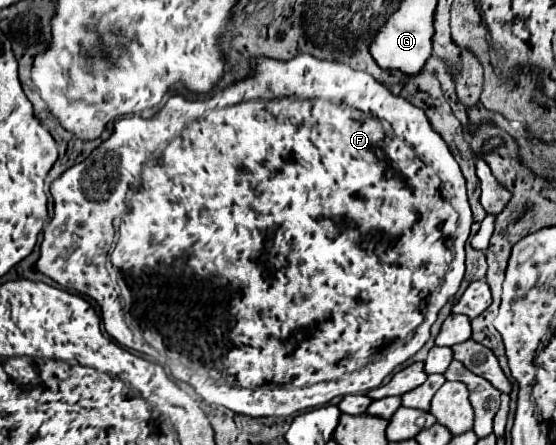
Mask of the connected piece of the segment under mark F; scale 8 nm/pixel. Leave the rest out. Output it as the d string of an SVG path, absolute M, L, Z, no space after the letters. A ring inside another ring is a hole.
M300 53L300 55L296 55L296 57L292 57L292 59L288 59L288 61L280 61L280 59L272 59L272 57L262 57L262 55L260 55L260 57L252 57L252 59L250 59L250 75L248 75L248 77L246 77L246 79L242 79L242 81L238 81L238 83L234 83L234 85L230 85L230 87L226 87L226 89L222 89L222 91L218 91L218 93L216 93L216 95L212 95L212 97L206 97L206 99L196 99L196 101L188 101L188 99L184 99L184 97L180 97L180 95L174 95L174 97L170 97L170 99L168 99L168 101L166 101L166 105L164 105L164 107L162 107L162 109L160 109L160 111L158 111L158 113L156 113L156 115L154 115L154 117L152 117L152 119L142 119L142 117L138 117L138 115L134 115L134 117L122 117L122 119L116 119L116 121L114 121L114 131L112 131L112 137L110 137L110 139L106 139L106 141L102 141L102 143L100 143L100 145L98 145L98 147L96 147L96 149L94 149L94 151L92 151L92 153L90 153L90 155L88 155L88 157L86 157L86 159L84 159L84 161L82 161L82 163L76 163L76 165L74 165L74 167L70 167L70 169L68 169L68 171L64 171L64 173L62 173L62 175L60 175L60 177L58 177L58 179L56 179L56 181L54 181L54 183L52 183L52 185L50 185L50 193L52 193L52 199L54 199L54 217L52 217L52 219L50 219L50 223L48 223L48 227L46 227L46 231L44 231L44 241L42 241L42 245L40 245L40 259L38 259L38 271L42 271L42 273L44 273L44 275L50 275L50 277L52 277L52 279L54 279L54 281L56 281L56 283L58 283L58 285L60 285L60 287L64 287L64 289L72 289L72 291L76 291L76 293L80 293L80 295L86 295L86 297L92 297L92 299L94 299L94 301L96 301L96 303L98 303L98 305L100 305L100 309L102 309L102 319L104 319L104 329L106 329L106 333L108 333L108 335L110 335L110 337L112 337L112 339L116 339L116 341L118 341L118 343L120 343L120 345L124 345L124 347L128 347L128 349L134 349L134 351L140 351L140 353L144 353L144 355L148 355L148 357L152 357L152 359L154 359L154 361L156 361L156 363L160 363L160 365L162 365L162 367L168 367L168 369L170 369L170 373L172 373L172 377L174 377L174 379L178 379L178 381L184 381L184 383L188 383L188 385L192 385L192 387L194 387L194 391L196 391L196 393L198 393L198 395L200 395L200 397L202 397L202 399L204 399L204 401L206 401L206 403L216 403L216 405L224 405L224 407L228 407L228 409L232 409L232 411L234 411L234 413L242 413L242 415L248 415L248 417L268 417L268 415L274 415L274 417L288 417L288 415L294 415L294 413L300 413L300 411L304 411L304 409L312 409L312 407L320 407L320 405L326 405L326 403L328 403L328 401L332 401L332 399L334 399L334 397L344 397L344 395L354 395L354 393L366 393L366 391L370 391L370 389L376 389L376 387L380 387L380 385L382 385L382 381L384 381L384 379L386 379L386 377L388 377L388 375L390 375L390 373L392 373L392 371L394 371L394 369L396 369L396 367L398 367L398 365L402 365L402 363L404 363L404 361L406 361L406 359L410 359L410 357L412 357L412 355L414 355L414 353L416 353L416 351L418 351L418 349L420 349L420 347L422 347L422 345L424 345L424 343L426 343L426 341L428 341L428 337L430 337L430 325L432 325L432 323L434 323L434 321L436 321L436 315L438 315L438 311L440 311L440 309L442 309L442 307L444 307L444 305L446 305L446 303L448 303L448 299L450 299L450 297L452 297L452 295L454 295L454 293L456 293L456 291L458 291L458 287L460 287L460 283L462 283L462 277L464 277L464 243L466 243L466 239L468 239L468 235L470 235L470 225L472 225L472 211L470 211L470 203L468 203L468 195L466 195L466 179L464 179L464 175L462 175L462 171L460 171L460 165L458 165L458 163L456 163L456 159L454 159L454 155L452 155L452 153L450 153L450 149L448 149L448 145L446 145L446 143L444 143L444 139L442 139L442 137L440 137L440 135L438 135L438 133L436 133L436 131L434 131L434 129L432 129L432 127L430 127L430 123L428 123L428 119L426 119L426 115L424 115L424 111L422 111L422 109L418 109L418 107L414 107L414 105L412 105L412 103L410 103L410 101L406 101L406 99L404 99L404 97L398 97L398 95L392 95L392 93L390 93L390 91L388 91L388 89L386 89L386 87L384 87L384 85L382 85L382 83L378 83L378 81L376 81L376 79L374 79L374 77L372 77L372 75L368 75L368 73L366 73L366 71L356 71L356 69L350 69L350 67L348 67L348 65L342 65L342 63L338 63L338 61L322 61L322 59L318 59L318 57L312 57L312 55L308 55L308 53ZM130 182L140 182L140 183L138 183L138 187L136 187L136 183L132 183L132 195L130 195L130 201L128 201L128 213L126 213L126 215L124 215L124 197L126 197L126 193L128 193L128 185L130 185ZM120 215L124 215L124 217L122 217L122 223L120 223L120 239L118 239L118 243L116 243L116 249L114 249L114 251L112 251L112 263L114 263L114 265L116 265L116 267L118 267L118 269L120 269L120 273L122 273L122 277L124 277L124 281L126 281L126 285L128 285L128 289L130 289L130 309L128 309L128 311L126 311L126 321L124 321L124 311L122 311L122 303L120 303L120 299L119 299L119 294L118 294L118 292L117 292L117 291L116 291L116 287L114 287L114 283L112 283L112 281L110 281L110 275L108 275L108 271L106 271L106 257L108 257L108 253L110 253L110 249L112 249L112 239L114 239L114 227L112 227L112 221L114 221L114 217L120 217Z

